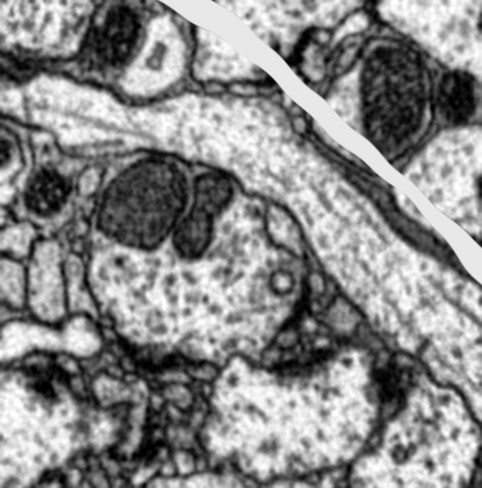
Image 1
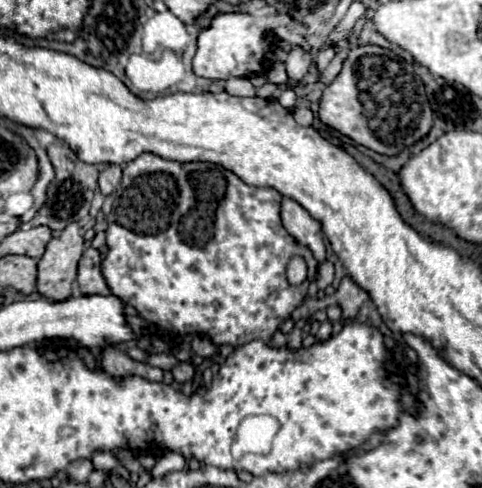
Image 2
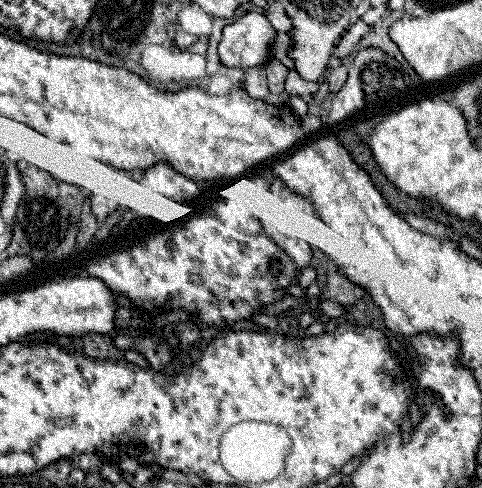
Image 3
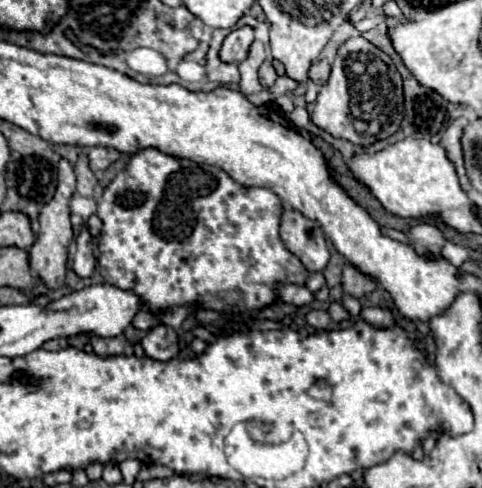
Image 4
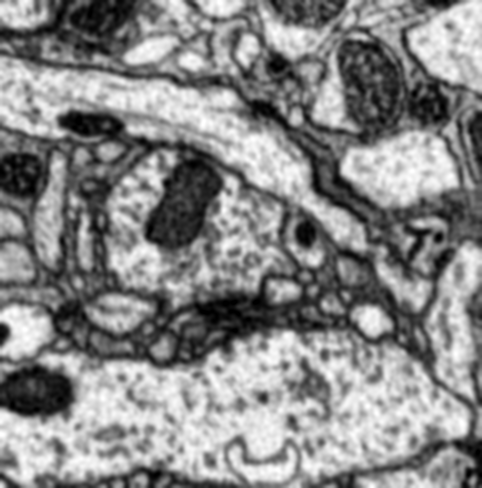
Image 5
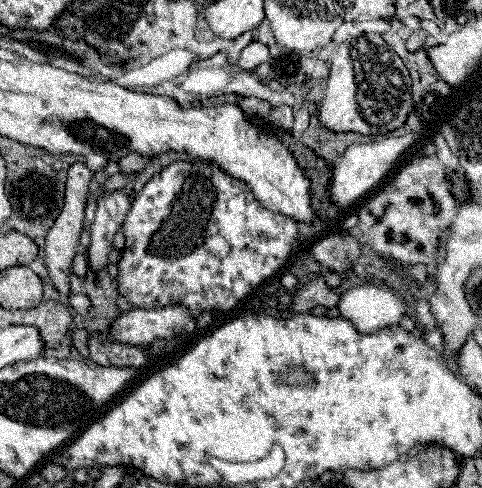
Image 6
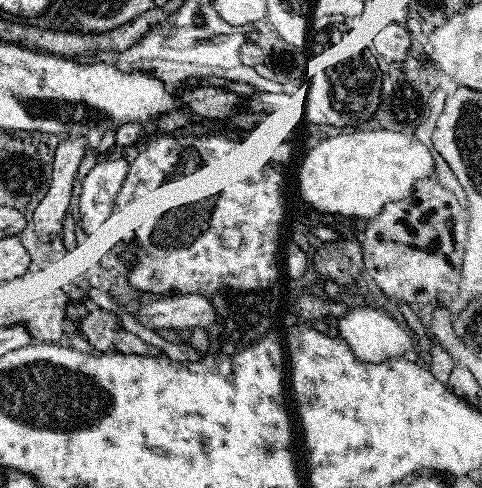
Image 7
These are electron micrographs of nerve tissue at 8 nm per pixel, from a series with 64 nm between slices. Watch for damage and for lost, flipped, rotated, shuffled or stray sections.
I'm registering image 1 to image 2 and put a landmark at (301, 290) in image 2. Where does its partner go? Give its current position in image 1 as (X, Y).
(287, 300)

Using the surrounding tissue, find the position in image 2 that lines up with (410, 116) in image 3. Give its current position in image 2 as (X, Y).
(435, 146)

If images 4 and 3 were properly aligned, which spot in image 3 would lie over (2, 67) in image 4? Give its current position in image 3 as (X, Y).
(22, 72)

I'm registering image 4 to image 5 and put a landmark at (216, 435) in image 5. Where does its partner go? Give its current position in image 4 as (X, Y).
(209, 431)

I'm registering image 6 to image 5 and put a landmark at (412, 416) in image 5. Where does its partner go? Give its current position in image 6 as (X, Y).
(401, 402)

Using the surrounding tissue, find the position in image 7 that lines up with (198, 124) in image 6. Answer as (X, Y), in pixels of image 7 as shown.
(192, 95)

